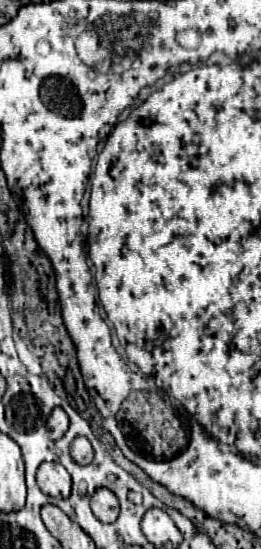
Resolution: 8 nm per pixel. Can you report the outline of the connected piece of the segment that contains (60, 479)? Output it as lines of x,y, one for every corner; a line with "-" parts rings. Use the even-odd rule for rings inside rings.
43,462
37,470
37,484
51,498
67,498
71,492
71,478
59,462

